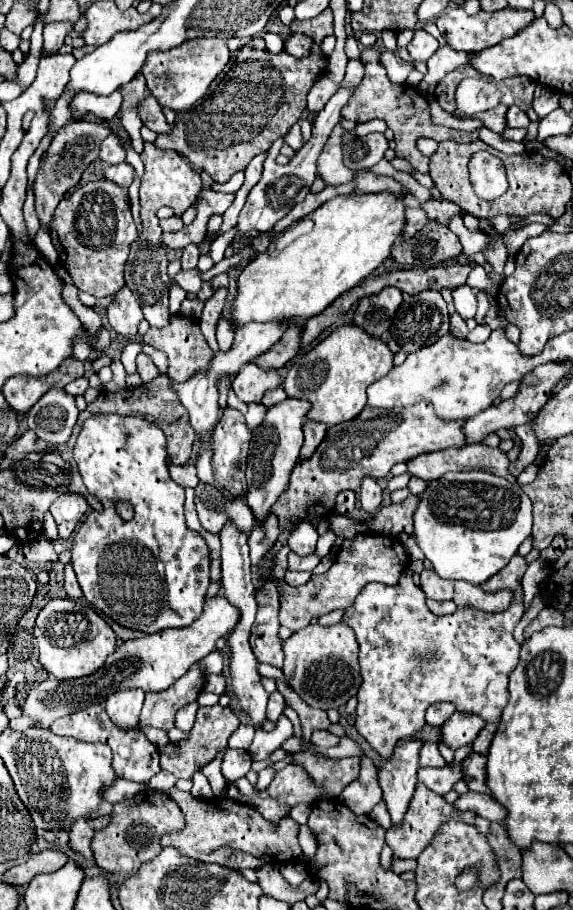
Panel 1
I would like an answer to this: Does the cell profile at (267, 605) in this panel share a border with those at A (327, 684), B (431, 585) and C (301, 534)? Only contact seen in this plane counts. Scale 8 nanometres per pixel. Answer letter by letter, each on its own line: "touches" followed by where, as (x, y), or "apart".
A: touches (283, 654)
B: apart
C: apart

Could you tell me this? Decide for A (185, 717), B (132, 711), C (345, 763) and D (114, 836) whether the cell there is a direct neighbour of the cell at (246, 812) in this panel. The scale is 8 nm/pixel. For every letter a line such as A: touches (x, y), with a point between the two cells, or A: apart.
A: apart
B: apart
C: apart
D: touches (182, 814)

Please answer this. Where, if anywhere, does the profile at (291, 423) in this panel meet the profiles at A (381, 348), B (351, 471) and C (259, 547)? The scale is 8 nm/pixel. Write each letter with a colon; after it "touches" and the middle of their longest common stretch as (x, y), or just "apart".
A: touches (305, 400)
B: touches (285, 489)
C: touches (263, 519)

